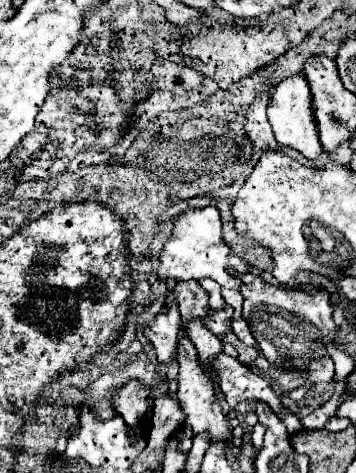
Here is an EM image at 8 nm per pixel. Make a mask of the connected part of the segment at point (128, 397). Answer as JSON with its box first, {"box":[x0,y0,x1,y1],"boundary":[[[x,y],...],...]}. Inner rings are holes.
{"box":[114,380,168,432],"boundary":[[[136,380],[128,382],[124,388],[118,390],[118,394],[114,396],[114,406],[118,410],[118,414],[124,418],[124,422],[128,422],[128,426],[138,432],[140,430],[140,422],[144,422],[152,400],[150,398],[158,398],[168,394],[168,384],[160,384],[156,390],[148,390],[142,384],[138,384]]]}

